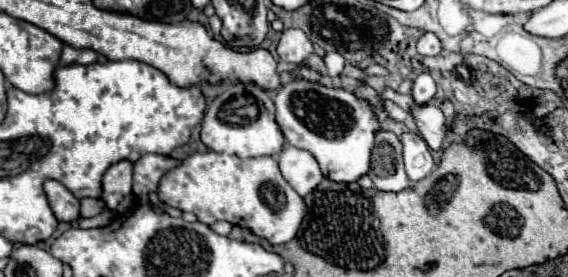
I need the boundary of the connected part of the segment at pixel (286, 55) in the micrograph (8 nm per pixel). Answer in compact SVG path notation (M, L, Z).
M284 30L280 34L276 52L278 52L280 60L292 62L292 64L300 64L314 50L312 50L312 44L310 44L308 36L302 30Z

